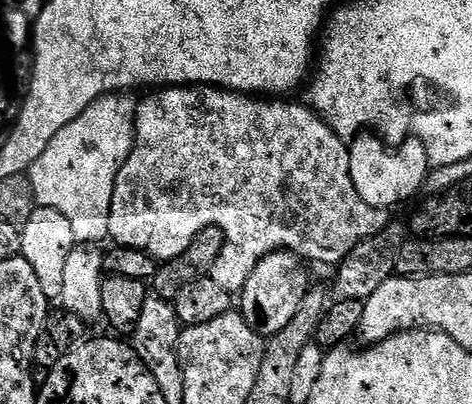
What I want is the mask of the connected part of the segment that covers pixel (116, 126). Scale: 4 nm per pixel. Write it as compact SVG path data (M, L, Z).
M104 97L87 106L31 160L29 182L34 202L63 215L70 234L72 231L80 244L98 240L98 235L107 235L111 190L131 150L133 131L129 126L129 111L119 99L122 98Z

